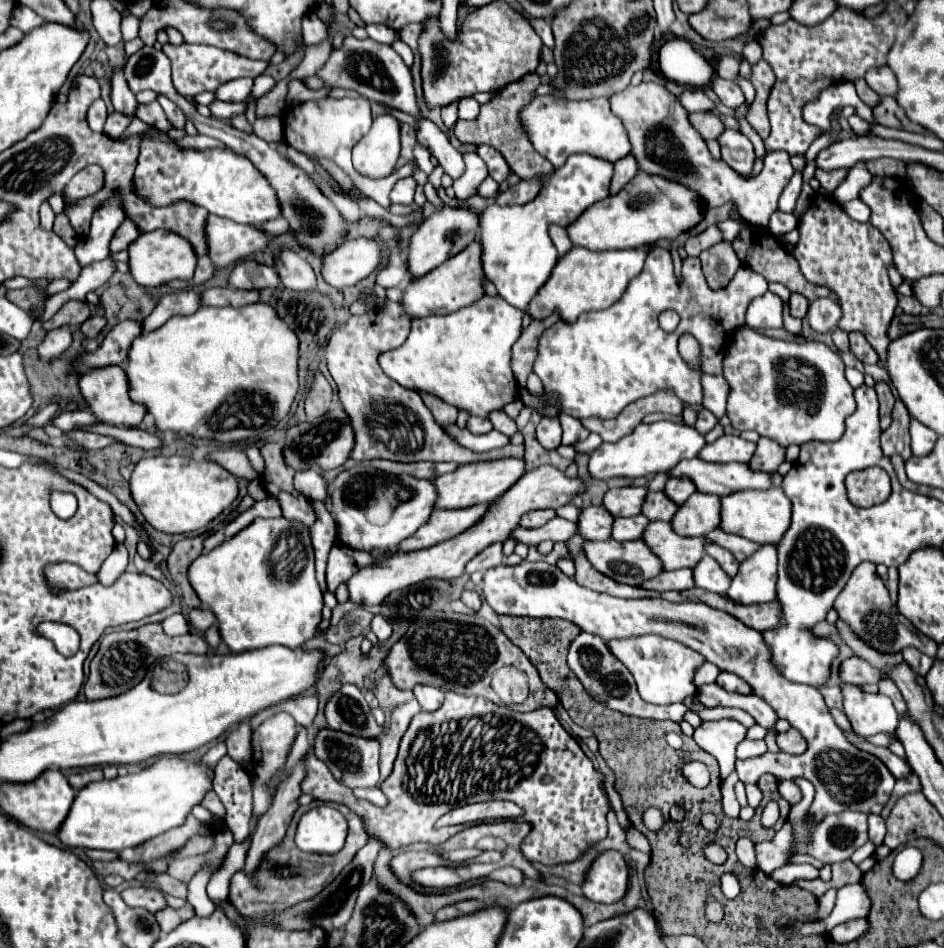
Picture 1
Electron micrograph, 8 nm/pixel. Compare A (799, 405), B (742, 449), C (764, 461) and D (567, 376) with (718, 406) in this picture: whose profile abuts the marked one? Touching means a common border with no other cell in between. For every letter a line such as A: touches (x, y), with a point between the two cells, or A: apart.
A: touches (728, 392)
B: apart
C: apart
D: touches (701, 383)

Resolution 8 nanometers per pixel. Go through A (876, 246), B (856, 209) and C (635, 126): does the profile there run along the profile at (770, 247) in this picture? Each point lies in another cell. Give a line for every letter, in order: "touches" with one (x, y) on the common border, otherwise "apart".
A: touches (802, 272)
B: apart
C: touches (756, 225)

